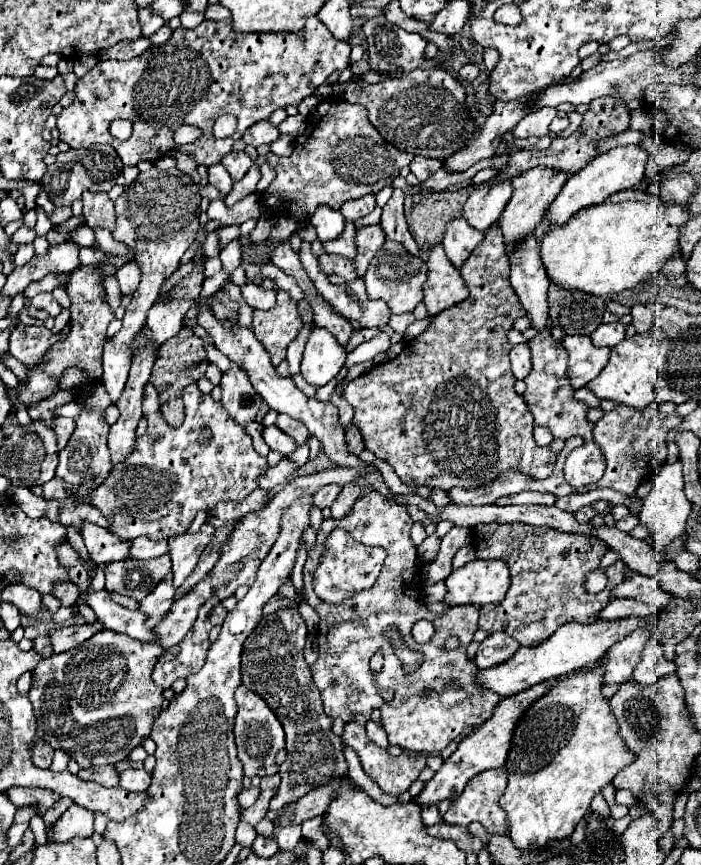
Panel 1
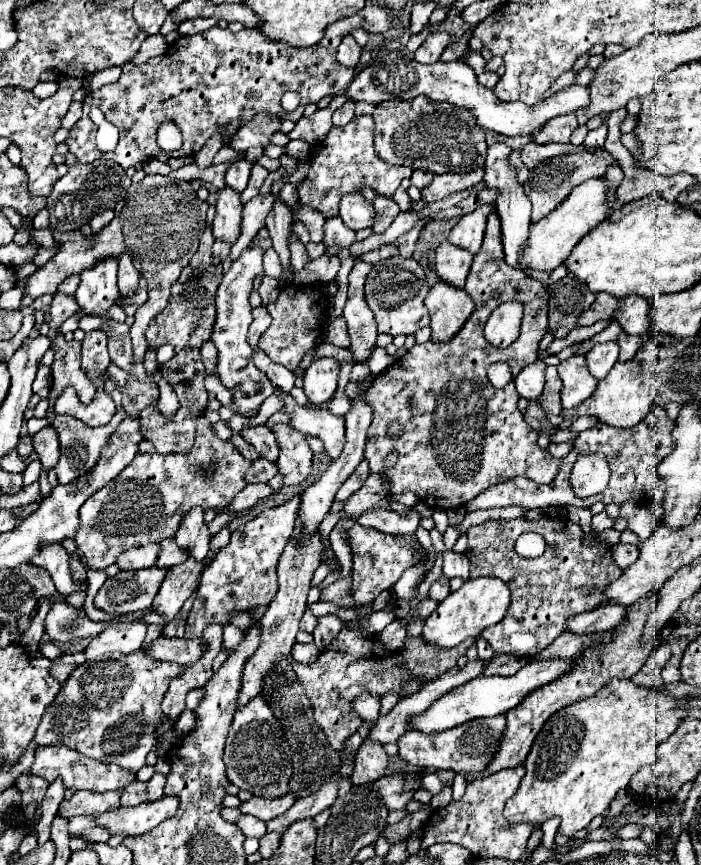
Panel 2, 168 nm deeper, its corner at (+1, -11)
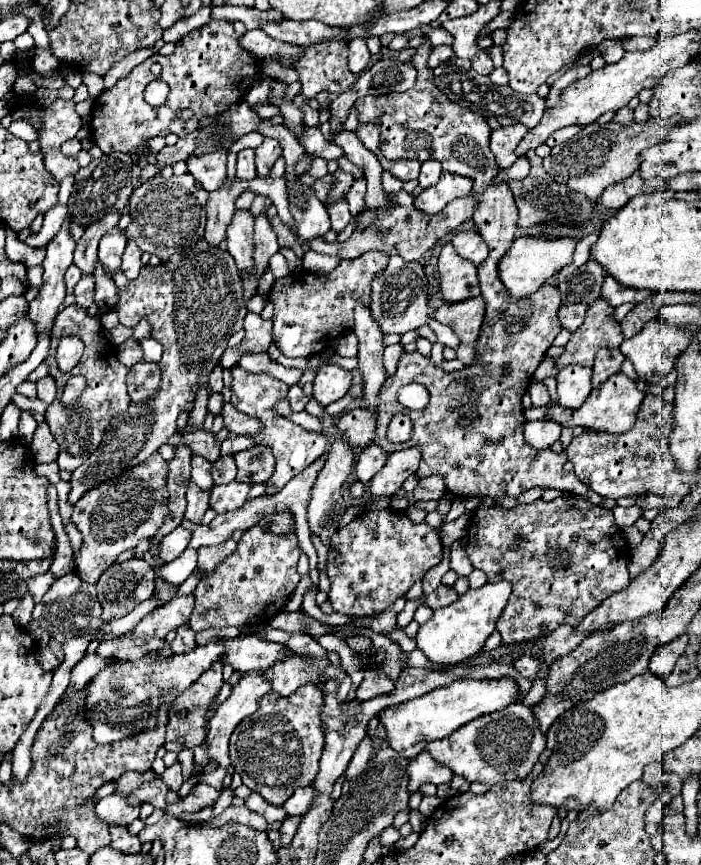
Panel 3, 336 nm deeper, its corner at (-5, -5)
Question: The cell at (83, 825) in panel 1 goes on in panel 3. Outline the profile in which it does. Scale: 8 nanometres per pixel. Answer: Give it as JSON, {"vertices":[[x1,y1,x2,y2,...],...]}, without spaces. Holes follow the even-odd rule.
{"vertices":[[110,794,102,800,96,802,94,806,94,814,108,822,110,826,116,824,116,826,128,826,132,820,138,818,138,812,140,812,140,806,130,806,126,802,126,798,122,798,120,794]]}

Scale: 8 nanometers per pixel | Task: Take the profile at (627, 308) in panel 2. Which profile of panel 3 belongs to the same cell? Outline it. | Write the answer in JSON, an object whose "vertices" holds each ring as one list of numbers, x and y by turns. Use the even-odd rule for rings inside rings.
{"vertices":[[606,276,606,282,602,286,602,298,610,302,614,308,620,304,640,304,644,302,652,292,650,290,638,290,638,288,626,288,618,284,614,278]]}

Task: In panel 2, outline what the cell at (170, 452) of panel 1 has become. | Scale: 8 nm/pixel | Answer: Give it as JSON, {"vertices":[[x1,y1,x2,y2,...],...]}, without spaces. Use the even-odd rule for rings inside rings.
{"vertices":[[204,416,196,418,196,424,196,442,190,454,138,454,116,480,84,502,74,542,88,568,106,570,128,548,174,536,182,516,192,506,224,510,236,492,246,486,244,472,250,462,228,440,222,442]]}

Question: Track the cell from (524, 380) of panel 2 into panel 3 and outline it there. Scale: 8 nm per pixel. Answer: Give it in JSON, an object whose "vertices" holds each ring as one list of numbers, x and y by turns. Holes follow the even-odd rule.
{"vertices":[[532,380,530,388,528,388,528,394,532,398,532,406,544,406,550,400,548,388,546,388,546,384,542,380]]}

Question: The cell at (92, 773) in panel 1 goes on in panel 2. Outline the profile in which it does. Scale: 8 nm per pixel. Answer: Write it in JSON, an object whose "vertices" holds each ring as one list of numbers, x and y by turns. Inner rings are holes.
{"vertices":[[132,782,126,788,122,788,122,806,138,806,148,800,146,784,144,782]]}

